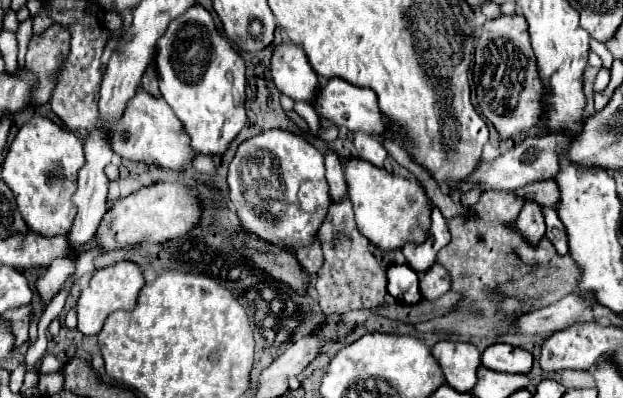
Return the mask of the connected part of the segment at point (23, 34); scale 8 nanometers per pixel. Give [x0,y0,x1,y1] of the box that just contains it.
[16,16,34,68]

